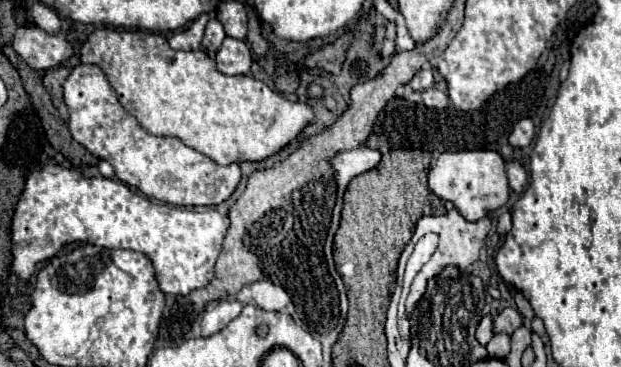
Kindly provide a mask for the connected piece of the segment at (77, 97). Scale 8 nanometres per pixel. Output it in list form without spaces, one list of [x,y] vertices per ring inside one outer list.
[[[77,65],[63,89],[73,139],[87,147],[95,157],[109,161],[115,169],[115,177],[129,187],[139,189],[143,195],[181,207],[219,205],[239,185],[239,163],[219,165],[207,155],[187,147],[177,137],[155,137],[141,129],[137,119],[121,107],[105,73],[97,65]]]

